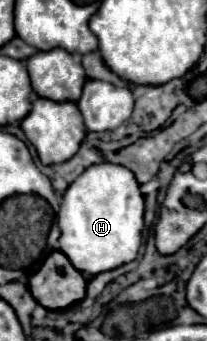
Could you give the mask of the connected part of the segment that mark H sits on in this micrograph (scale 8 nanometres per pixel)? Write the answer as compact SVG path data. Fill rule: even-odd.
M101 162L89 166L63 194L59 210L61 252L87 274L119 268L137 258L143 230L143 196L131 170Z

